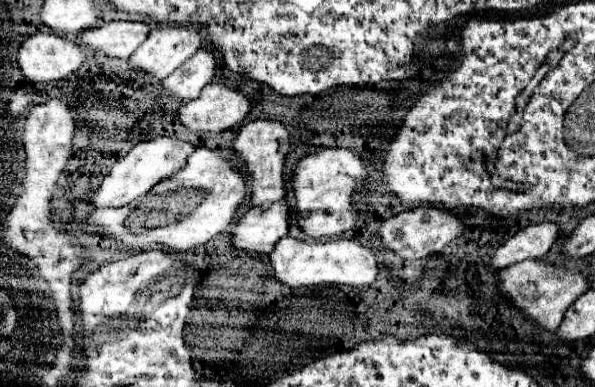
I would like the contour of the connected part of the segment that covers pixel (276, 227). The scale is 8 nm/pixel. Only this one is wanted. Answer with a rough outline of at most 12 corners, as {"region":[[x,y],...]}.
{"region":[[285,201],[249,209],[231,245],[269,253],[289,229]]}

